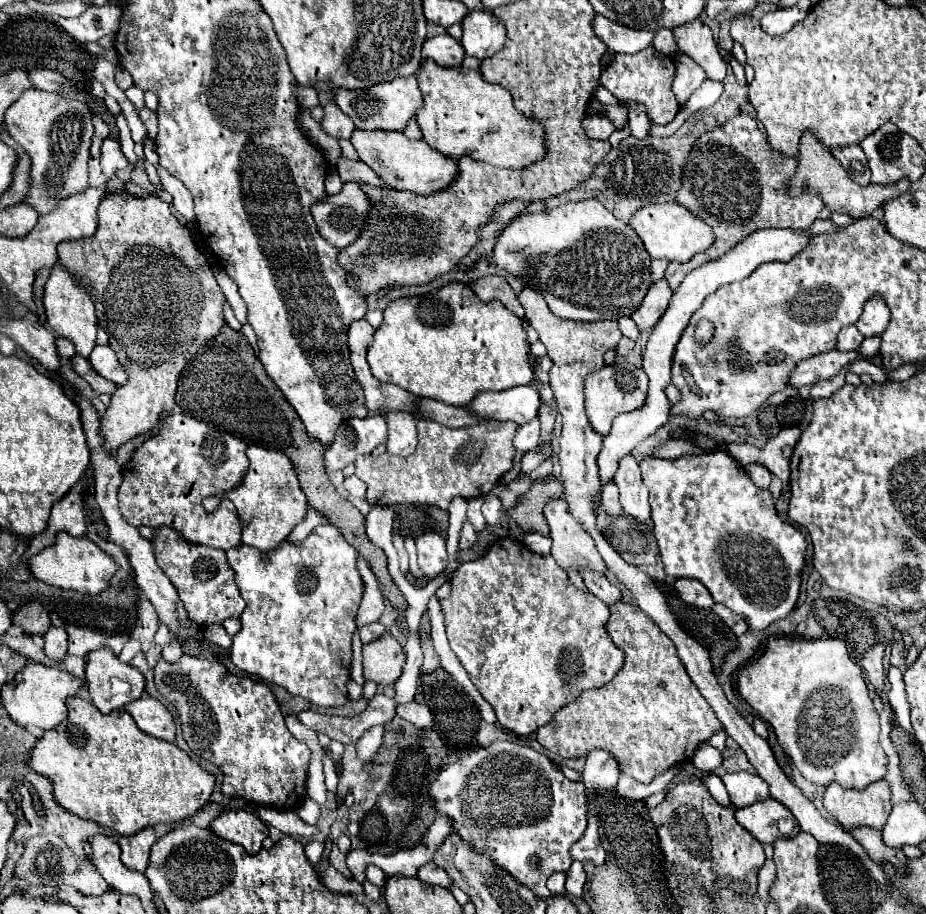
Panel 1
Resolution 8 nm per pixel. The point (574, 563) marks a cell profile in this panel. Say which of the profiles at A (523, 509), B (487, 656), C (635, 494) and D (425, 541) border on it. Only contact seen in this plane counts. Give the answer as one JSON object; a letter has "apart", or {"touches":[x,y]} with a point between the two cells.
{"A":{"touches":[544,515]},"B":{"touches":[557,563]},"C":"apart","D":"apart"}

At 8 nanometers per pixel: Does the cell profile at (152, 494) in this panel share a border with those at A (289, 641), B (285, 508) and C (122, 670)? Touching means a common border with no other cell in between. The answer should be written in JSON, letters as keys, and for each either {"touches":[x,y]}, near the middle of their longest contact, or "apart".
{"A":{"touches":[233,547]},"B":{"touches":[230,500]},"C":"apart"}

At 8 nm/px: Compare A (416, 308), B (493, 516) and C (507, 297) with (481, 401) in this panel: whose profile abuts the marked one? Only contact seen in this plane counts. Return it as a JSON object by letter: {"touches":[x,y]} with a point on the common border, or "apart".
{"A":{"touches":[497,391]},"B":"apart","C":"apart"}

